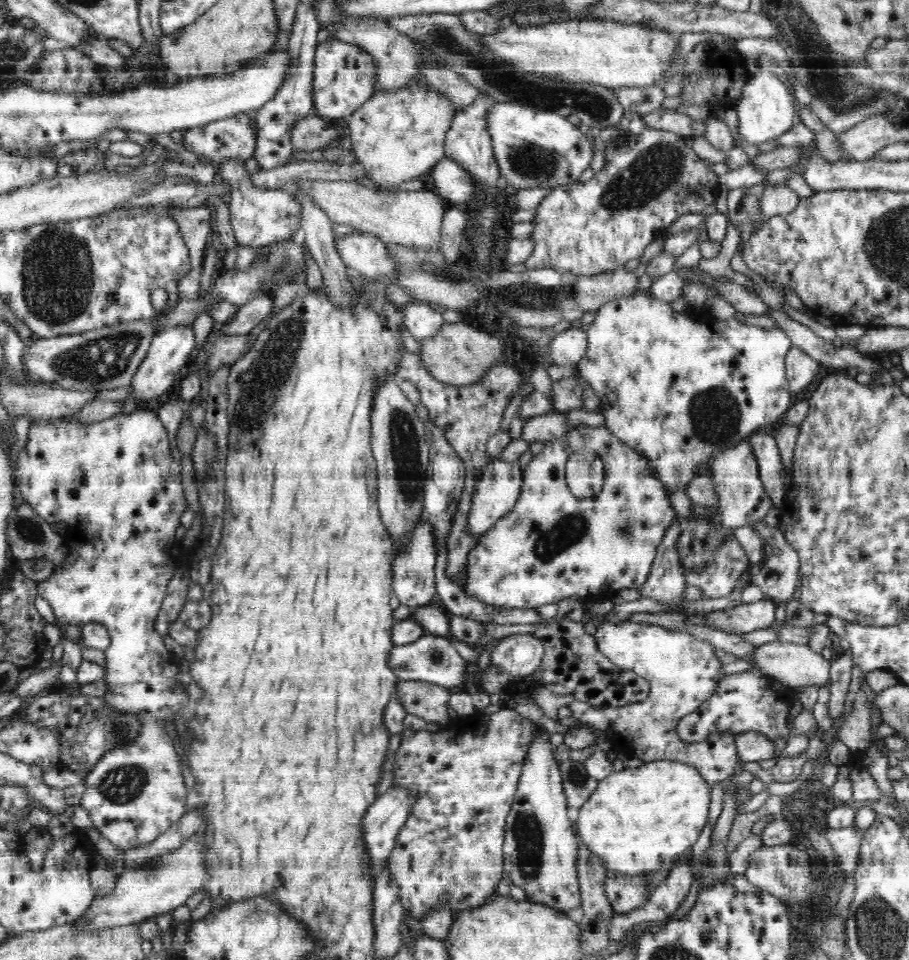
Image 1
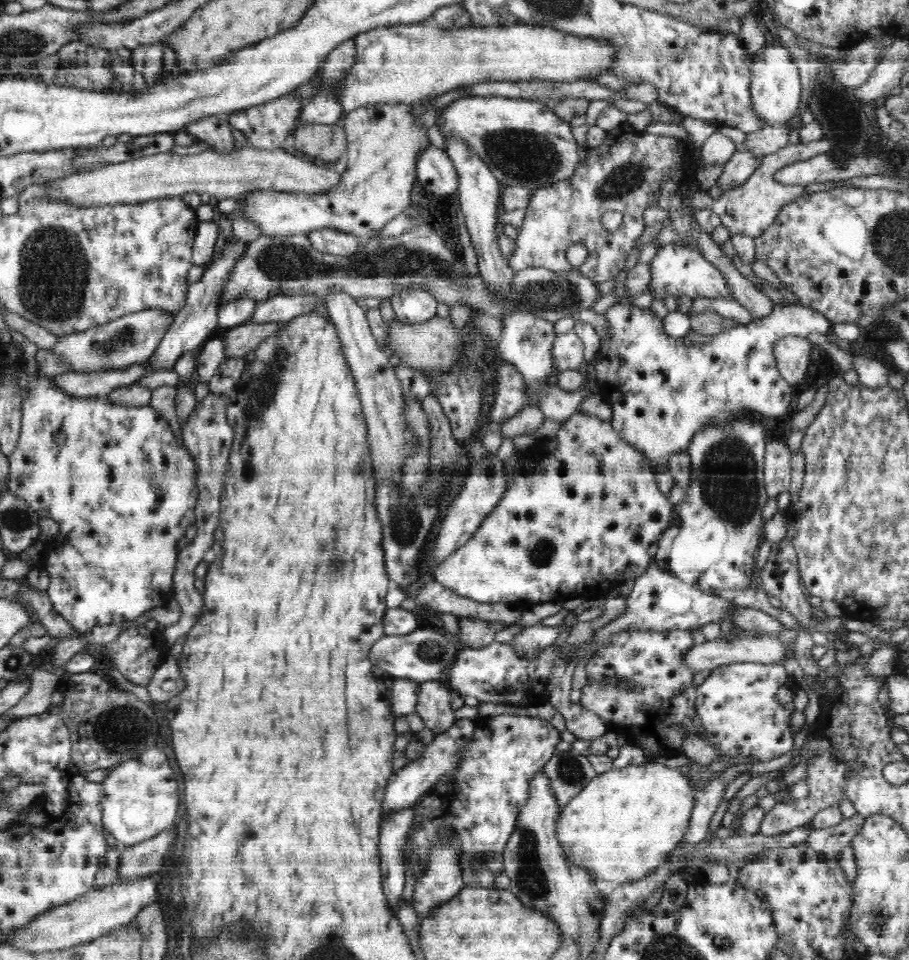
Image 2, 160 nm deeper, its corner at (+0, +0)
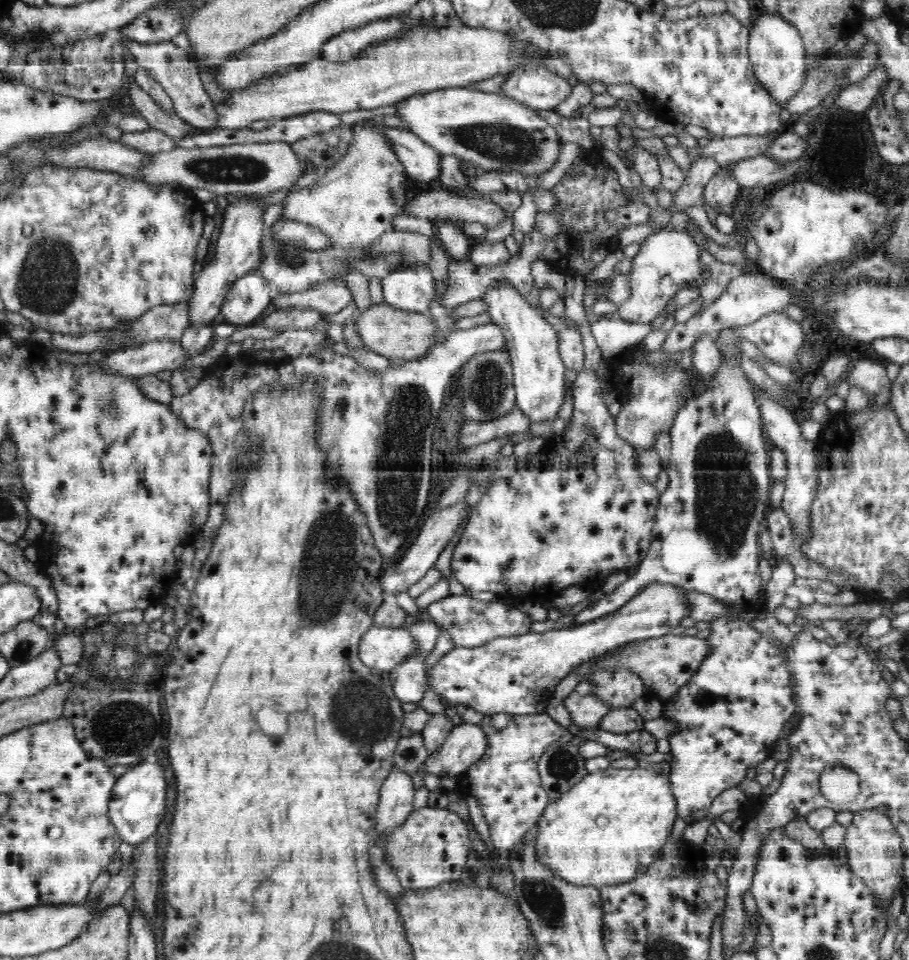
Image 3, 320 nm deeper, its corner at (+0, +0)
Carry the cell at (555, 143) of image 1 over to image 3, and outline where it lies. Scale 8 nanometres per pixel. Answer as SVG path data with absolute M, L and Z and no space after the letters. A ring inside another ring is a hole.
M464 87L430 91L395 105L397 116L418 139L444 155L467 160L484 171L540 175L558 160L562 140L556 129L530 108L502 93Z

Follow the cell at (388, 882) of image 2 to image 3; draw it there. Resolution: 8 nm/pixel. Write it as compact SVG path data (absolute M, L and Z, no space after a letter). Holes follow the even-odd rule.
M392 770L389 772L388 776L383 780L380 789L380 798L378 801L378 808L376 815L376 830L380 835L387 835L393 828L399 827L409 815L411 810L414 810L412 805L412 800L414 800L414 786L412 785L412 777L406 772L400 770Z

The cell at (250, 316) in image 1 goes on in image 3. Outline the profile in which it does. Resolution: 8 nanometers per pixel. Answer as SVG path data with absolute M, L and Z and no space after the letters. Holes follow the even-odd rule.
M326 280L310 290L274 296L268 311L302 307L318 310L324 315L332 315L354 302L352 292L344 281Z

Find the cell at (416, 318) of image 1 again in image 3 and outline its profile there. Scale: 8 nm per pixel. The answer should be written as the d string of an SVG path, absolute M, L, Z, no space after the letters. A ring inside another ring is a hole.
M400 265L381 281L384 303L400 310L428 314L436 289L428 265Z

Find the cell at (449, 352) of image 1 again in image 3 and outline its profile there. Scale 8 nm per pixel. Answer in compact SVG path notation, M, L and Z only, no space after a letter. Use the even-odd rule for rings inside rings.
M386 303L370 305L353 317L356 332L367 350L372 350L390 360L409 361L428 355L436 344L436 327L429 314L424 312L408 312L392 307Z

